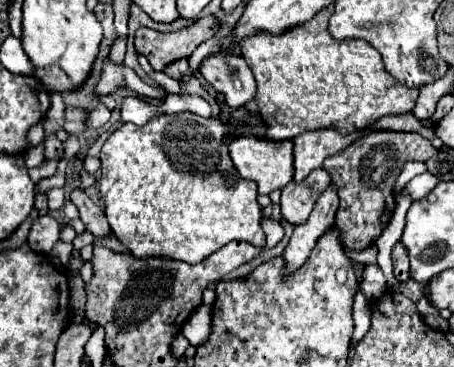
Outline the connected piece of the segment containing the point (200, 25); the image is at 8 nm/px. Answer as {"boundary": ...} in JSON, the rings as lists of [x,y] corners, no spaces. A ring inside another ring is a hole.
{"boundary":[[[213,16],[195,20],[191,26],[177,32],[157,32],[151,28],[139,28],[135,34],[135,48],[139,54],[145,54],[155,70],[163,70],[169,62],[179,58],[189,58],[193,50],[213,38],[221,30],[221,24]]]}

